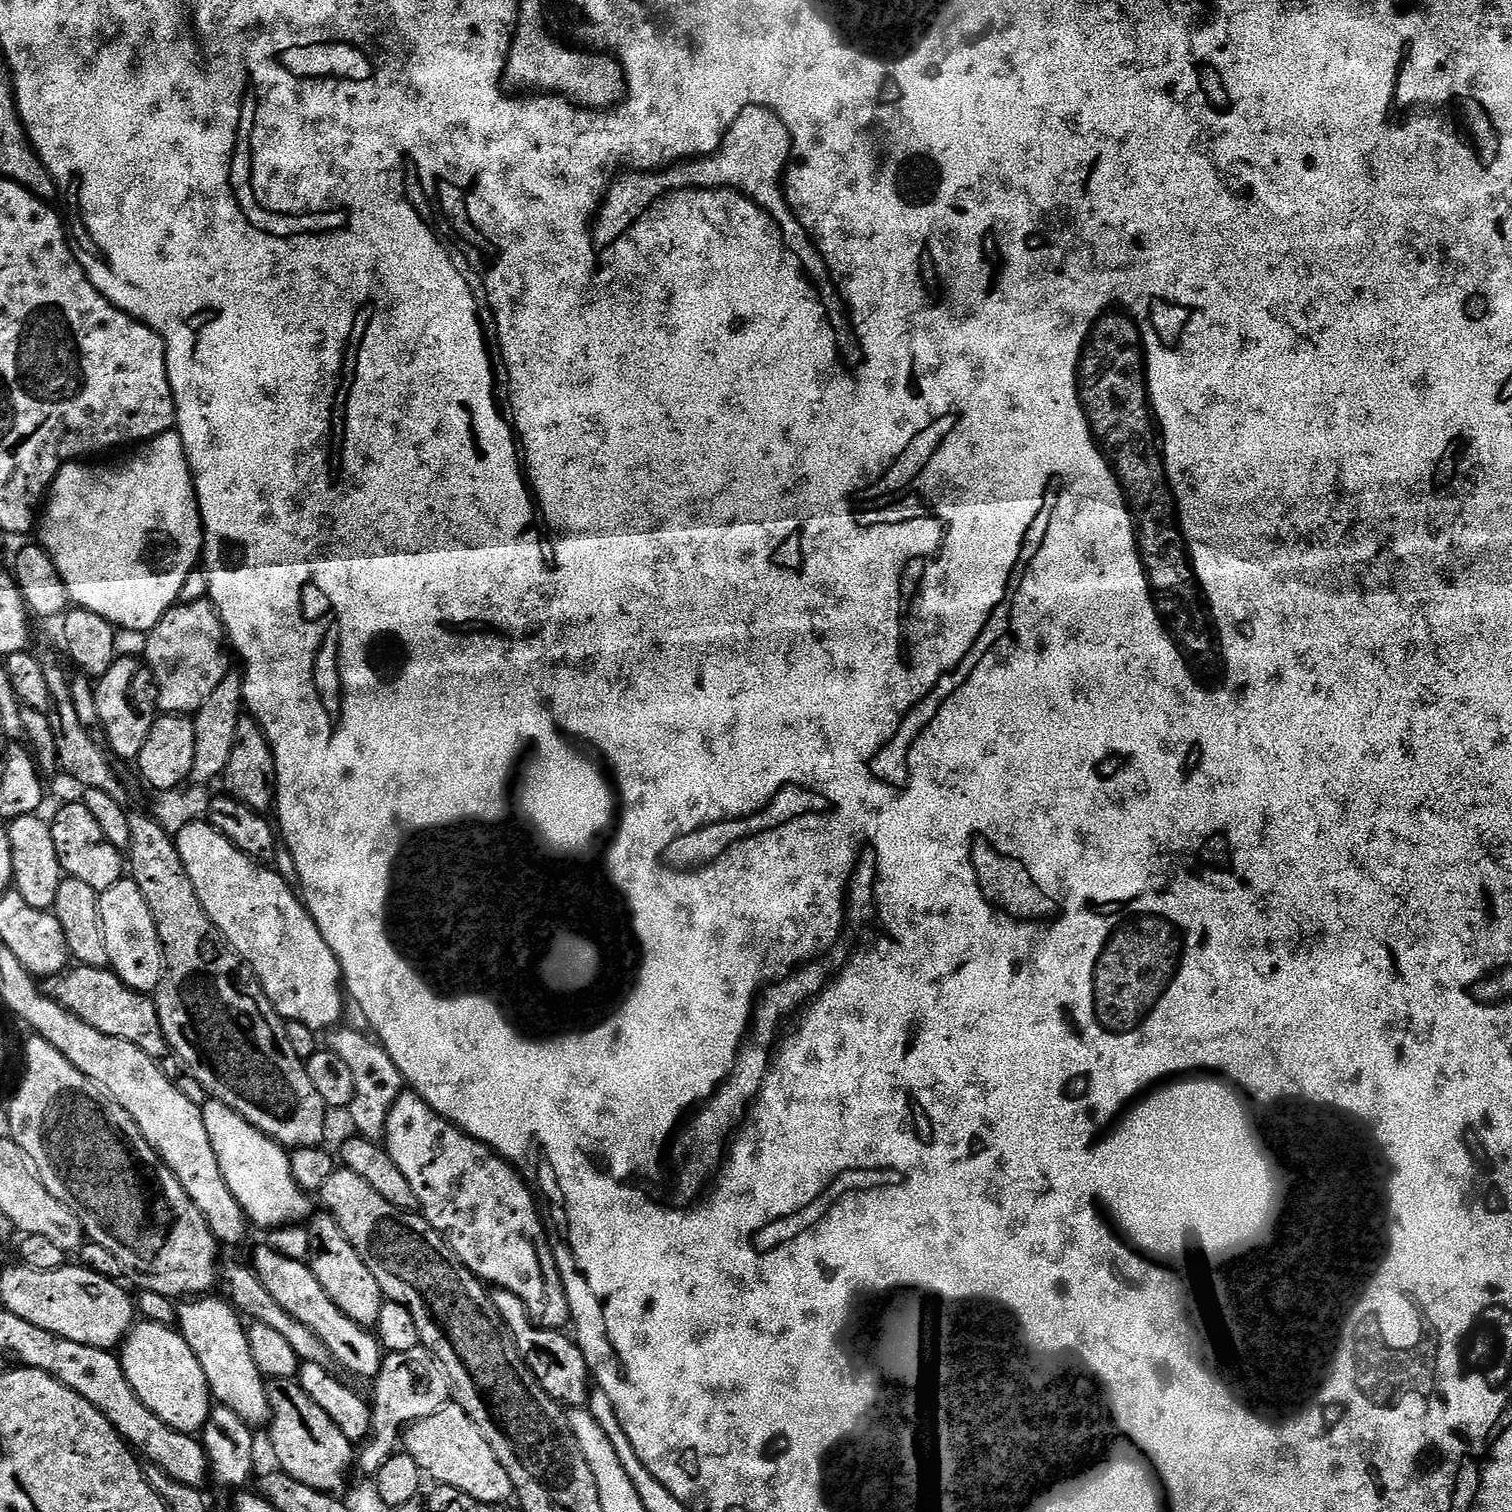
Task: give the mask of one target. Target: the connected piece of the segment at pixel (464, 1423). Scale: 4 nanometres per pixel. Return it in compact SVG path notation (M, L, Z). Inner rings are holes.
M449 1403L442 1410L430 1414L430 1418L415 1420L413 1424L407 1425L402 1432L402 1448L410 1458L414 1458L414 1462L418 1462L421 1473L427 1479L429 1476L430 1479L436 1480L432 1482L437 1485L454 1486L470 1494L470 1498L478 1498L478 1502L493 1506L499 1506L503 1500L513 1499L514 1489L510 1482L510 1474L506 1474L498 1458L494 1458L494 1450L490 1450L486 1436L482 1435L478 1426L468 1417L468 1412L459 1403Z

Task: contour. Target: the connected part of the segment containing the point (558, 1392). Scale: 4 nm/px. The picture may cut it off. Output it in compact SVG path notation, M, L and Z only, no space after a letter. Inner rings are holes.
M499 1290L493 1291L491 1297L496 1313L500 1315L501 1320L504 1322L504 1327L508 1329L512 1339L516 1342L520 1357L524 1359L528 1369L535 1374L536 1380L542 1386L542 1390L546 1395L565 1409L583 1409L590 1396L590 1391L588 1392L590 1373L586 1358L575 1339L568 1337L567 1340L564 1337L565 1333L560 1330L537 1328L529 1320L528 1313L524 1311L522 1298Z

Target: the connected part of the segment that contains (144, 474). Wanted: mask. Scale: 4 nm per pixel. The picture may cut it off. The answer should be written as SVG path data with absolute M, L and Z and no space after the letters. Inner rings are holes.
M175 430L163 432L153 440L147 441L135 450L129 451L125 460L116 460L113 464L92 464L96 462L73 462L64 464L52 480L52 487L48 489L46 499L42 504L42 511L38 516L38 543L45 548L66 590L68 599L77 608L84 608L88 612L106 618L117 629L138 630L149 633L152 627L166 615L168 609L179 601L179 591L186 580L186 576L197 567L202 556L204 546L204 525L200 522L200 505L196 503L196 486L188 467L188 459L180 441L180 434Z

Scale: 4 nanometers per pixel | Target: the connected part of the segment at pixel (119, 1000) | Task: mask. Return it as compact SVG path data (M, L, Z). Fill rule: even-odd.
M73 967L55 978L45 979L42 991L58 1007L77 1016L86 1026L94 1026L98 1034L122 1038L138 1046L138 1050L142 1050L154 1061L164 1062L164 1059L169 1059L170 1049L162 1034L155 999L143 992L132 991L107 967Z

